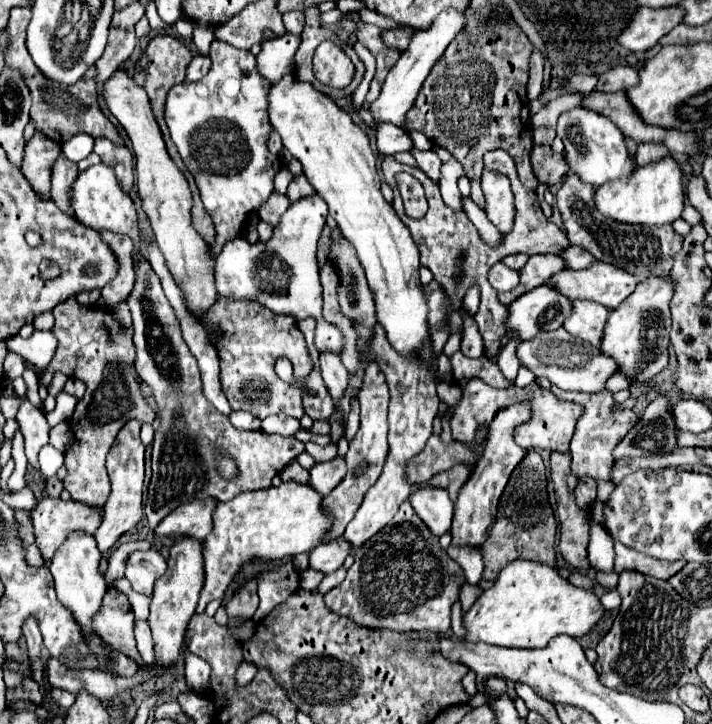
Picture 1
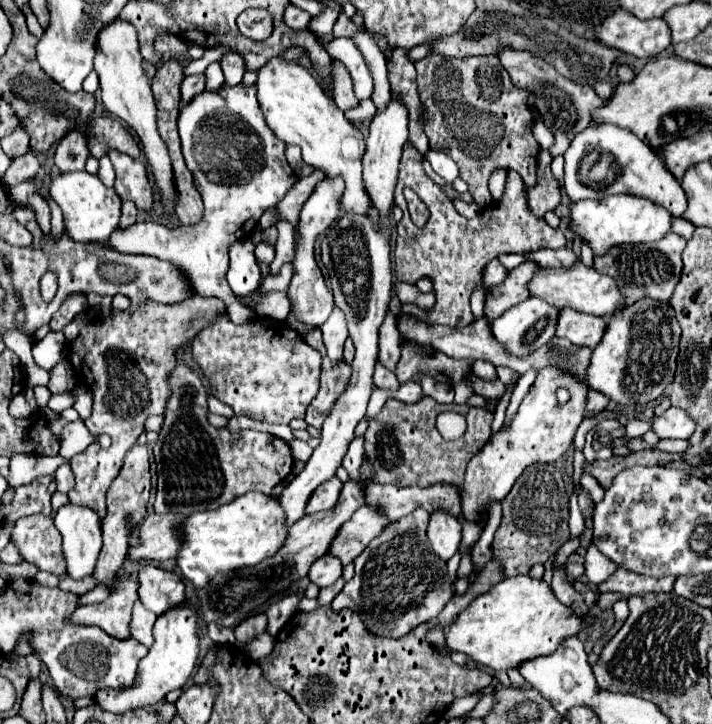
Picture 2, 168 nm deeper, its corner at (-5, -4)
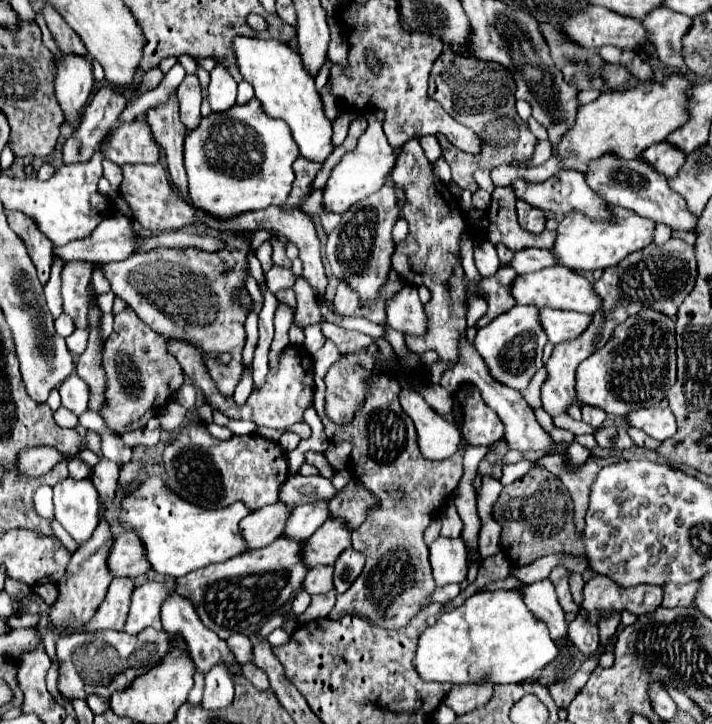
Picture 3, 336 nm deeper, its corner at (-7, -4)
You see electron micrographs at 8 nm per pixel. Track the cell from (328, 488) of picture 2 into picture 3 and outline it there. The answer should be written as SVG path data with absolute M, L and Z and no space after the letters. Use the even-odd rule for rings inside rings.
M325 498L295 506L283 534L295 540L307 540L329 518L329 514L329 500Z

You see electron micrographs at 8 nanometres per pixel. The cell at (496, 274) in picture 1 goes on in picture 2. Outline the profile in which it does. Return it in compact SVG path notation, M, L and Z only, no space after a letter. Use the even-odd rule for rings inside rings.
M493 258L493 262L489 262L489 266L485 266L485 270L483 270L483 284L487 288L497 286L505 280L505 276L507 276L505 266L501 266L501 262L497 258Z

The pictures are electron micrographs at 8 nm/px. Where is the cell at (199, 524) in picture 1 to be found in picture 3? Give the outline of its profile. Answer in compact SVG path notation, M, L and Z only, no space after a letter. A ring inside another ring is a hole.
M133 530L115 538L109 566L115 576L127 576L127 578L135 578L151 570L151 564L147 564L145 546Z

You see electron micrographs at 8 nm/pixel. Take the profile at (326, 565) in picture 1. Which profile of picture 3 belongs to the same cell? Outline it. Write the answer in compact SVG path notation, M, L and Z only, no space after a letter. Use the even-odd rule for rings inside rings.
M315 566L305 576L303 588L313 594L327 594L333 590L333 566Z

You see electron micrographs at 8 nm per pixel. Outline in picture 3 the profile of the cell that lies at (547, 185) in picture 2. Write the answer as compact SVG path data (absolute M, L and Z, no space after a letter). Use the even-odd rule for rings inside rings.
M517 200L517 216L519 216L519 222L523 224L523 228L527 228L529 232L543 232L545 230L545 210L537 208L537 206L531 206L523 200Z

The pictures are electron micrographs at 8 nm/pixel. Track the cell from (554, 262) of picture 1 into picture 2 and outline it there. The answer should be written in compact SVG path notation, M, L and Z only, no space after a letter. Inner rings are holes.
M523 262L521 266L509 270L509 274L501 286L489 288L487 300L485 300L485 318L489 322L493 322L505 310L509 310L511 306L529 298L527 282L529 282L529 278L533 278L535 272L537 272L537 266L533 262Z

